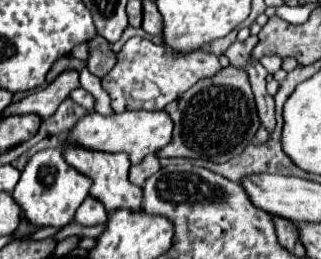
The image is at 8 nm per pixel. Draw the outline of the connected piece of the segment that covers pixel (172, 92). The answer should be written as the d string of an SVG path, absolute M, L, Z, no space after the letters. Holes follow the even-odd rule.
M133 36L123 44L123 48L117 54L117 64L113 70L101 78L103 90L111 96L111 106L115 112L127 110L163 110L171 100L179 98L187 88L191 88L197 80L213 76L221 68L219 58L211 52L195 50L195 52L171 52L169 48L155 44L147 38ZM147 82L153 82L159 88L159 94L155 98L141 98L141 94L135 94L135 90L143 90Z

